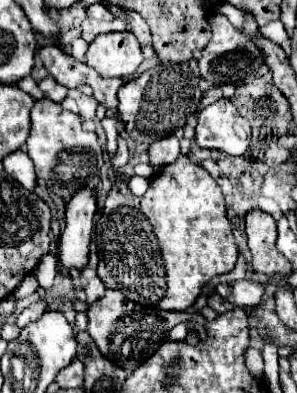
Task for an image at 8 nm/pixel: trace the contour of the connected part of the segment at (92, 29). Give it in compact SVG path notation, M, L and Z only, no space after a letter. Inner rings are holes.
M86 17L86 19L82 21L82 39L90 43L94 37L98 37L98 35L102 35L102 33L122 31L122 29L126 29L126 27L124 27L124 23L118 21L118 19L114 19L114 21L94 21L94 19Z

